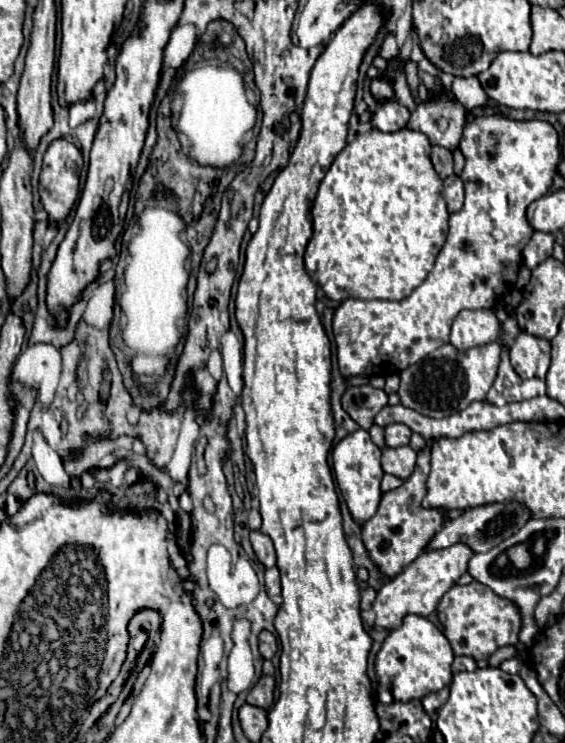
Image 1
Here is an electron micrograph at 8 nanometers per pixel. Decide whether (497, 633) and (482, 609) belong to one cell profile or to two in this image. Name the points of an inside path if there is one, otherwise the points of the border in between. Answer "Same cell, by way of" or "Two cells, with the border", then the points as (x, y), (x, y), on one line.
Same cell, by way of (489, 622)

